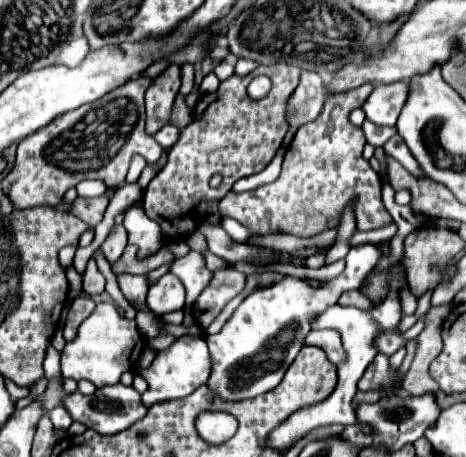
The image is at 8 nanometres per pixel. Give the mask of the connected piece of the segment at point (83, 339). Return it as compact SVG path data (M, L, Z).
M98 303L94 313L80 325L76 339L66 343L62 351L62 377L72 377L76 381L88 379L96 387L114 385L124 371L130 371L136 365L144 345L146 339L138 333L134 319L122 317L112 303Z

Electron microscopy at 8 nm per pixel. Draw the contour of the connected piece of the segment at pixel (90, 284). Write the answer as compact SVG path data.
M94 259L88 261L86 273L84 273L84 291L86 293L102 293L104 291L104 275L98 271Z

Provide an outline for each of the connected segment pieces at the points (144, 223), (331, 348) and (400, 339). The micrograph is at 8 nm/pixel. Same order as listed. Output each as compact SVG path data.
M132 205L124 213L122 225L128 229L128 243L138 245L138 259L148 257L154 251L158 251L158 247L162 247L160 225L154 223L150 218L148 219L142 207Z
M310 331L304 339L304 345L316 345L316 347L322 347L328 355L328 359L334 363L334 365L340 365L344 363L344 355L346 351L342 349L342 343L340 343L340 337L336 337L336 331Z
M418 319L418 323L408 329L406 333L382 333L374 339L374 347L378 349L378 353L384 353L386 357L392 357L400 347L406 347L406 343L414 337L418 337L418 333L424 329L424 321Z

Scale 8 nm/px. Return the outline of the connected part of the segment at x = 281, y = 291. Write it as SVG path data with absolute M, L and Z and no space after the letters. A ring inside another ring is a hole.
M356 245L346 255L346 269L336 279L324 281L320 289L312 289L296 277L286 277L272 287L248 295L224 323L220 333L206 337L212 357L208 387L226 401L250 399L274 389L302 349L302 339L310 331L308 317L312 317L312 313L322 313L328 305L336 303L342 291L358 289L360 281L378 265L378 259L380 253L376 253L376 245ZM284 329L288 329L288 339L282 337Z

